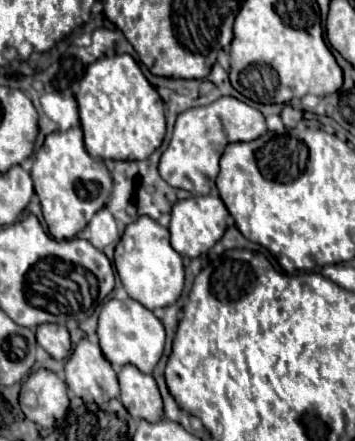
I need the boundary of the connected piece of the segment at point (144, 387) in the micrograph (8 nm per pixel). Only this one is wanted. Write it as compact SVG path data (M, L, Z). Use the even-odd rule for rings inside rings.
M127 364L119 370L119 384L121 402L135 420L157 422L163 418L163 400L151 374L143 374Z

